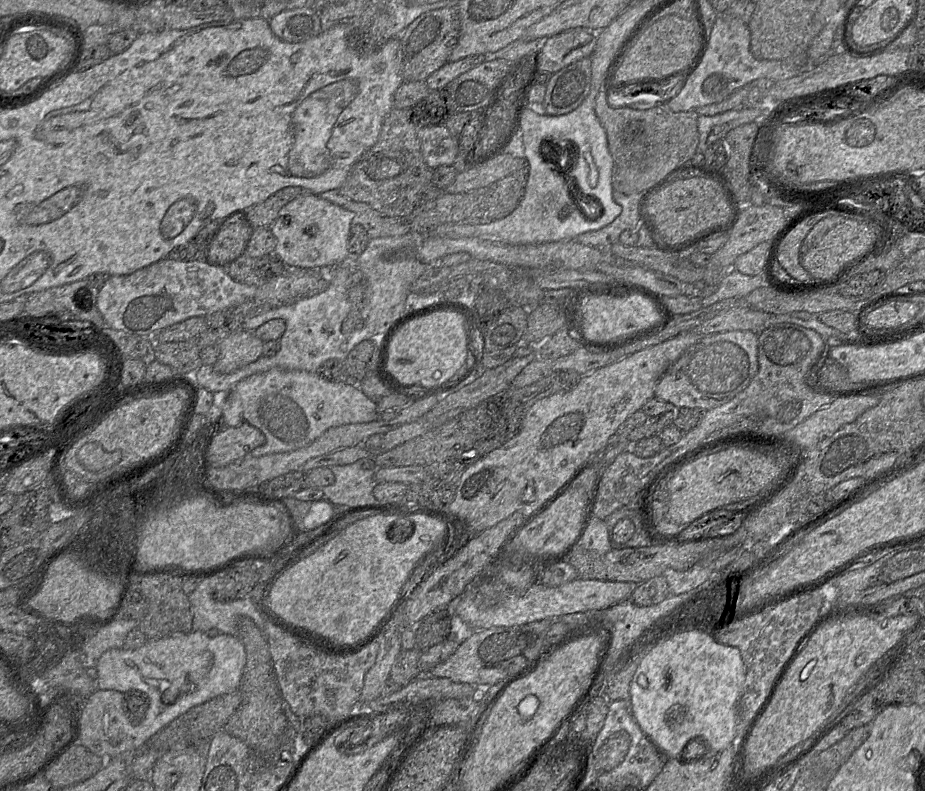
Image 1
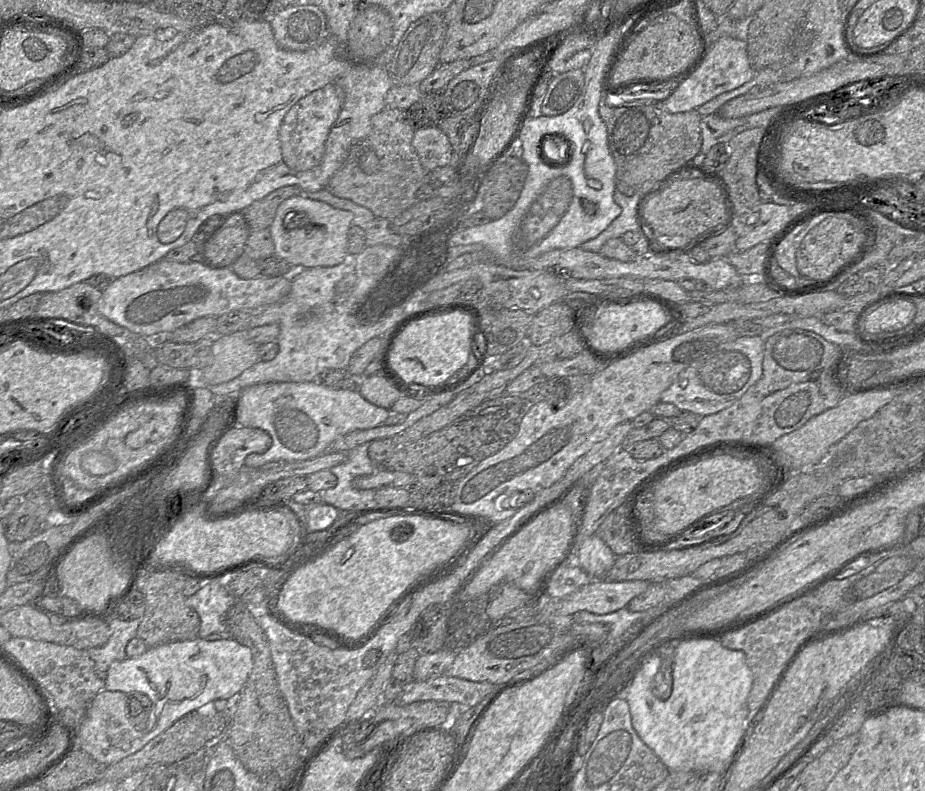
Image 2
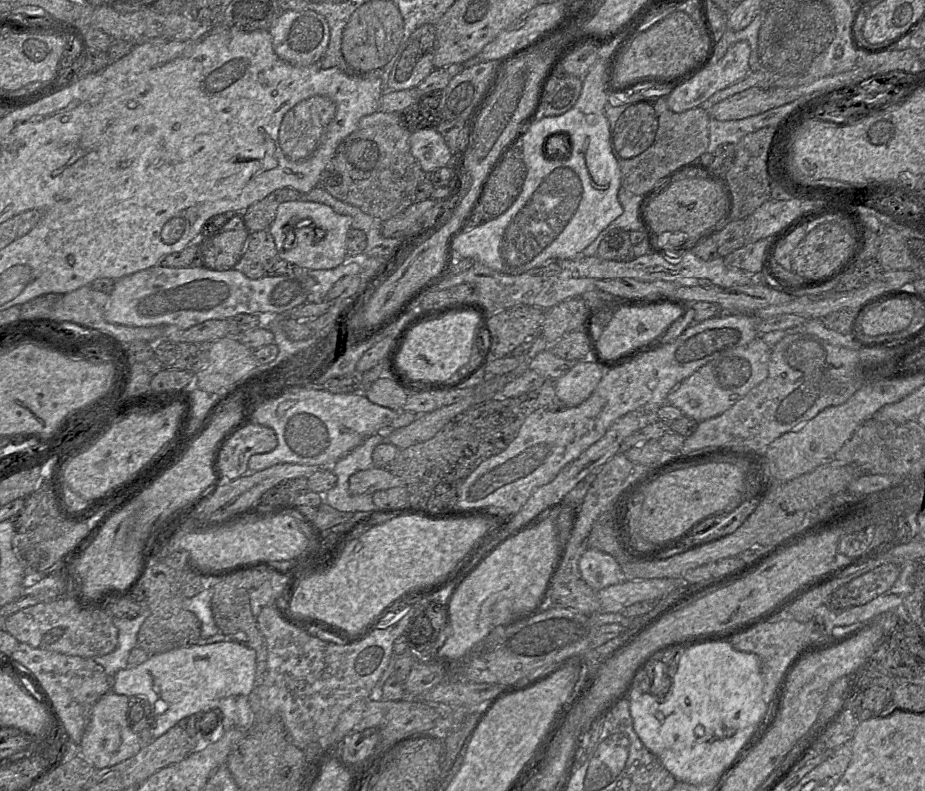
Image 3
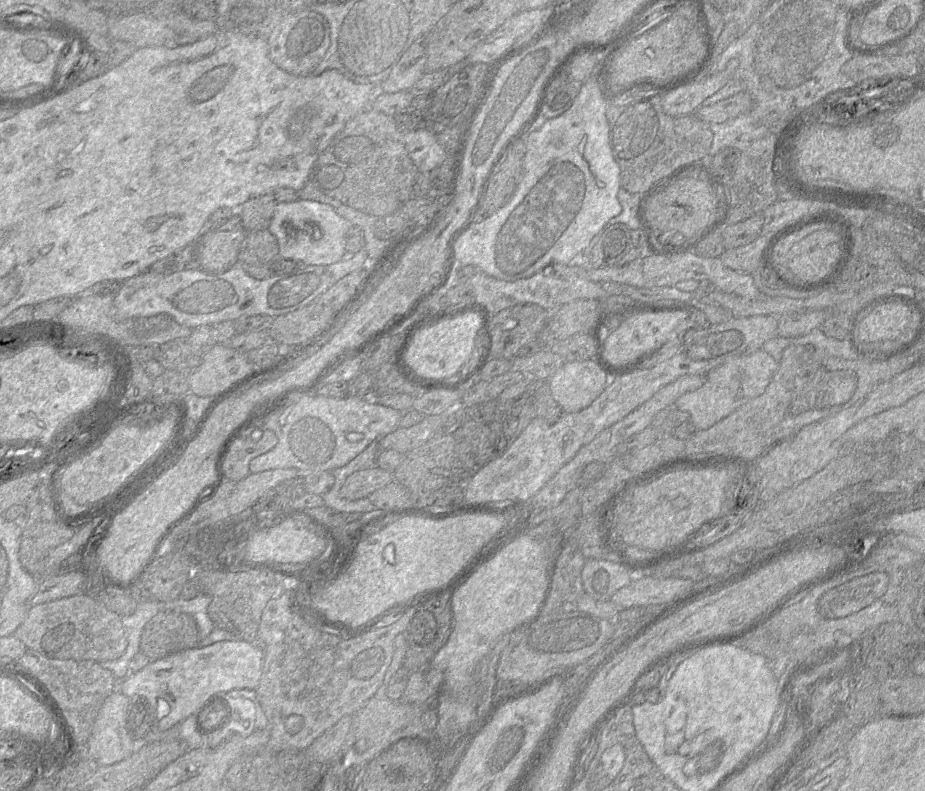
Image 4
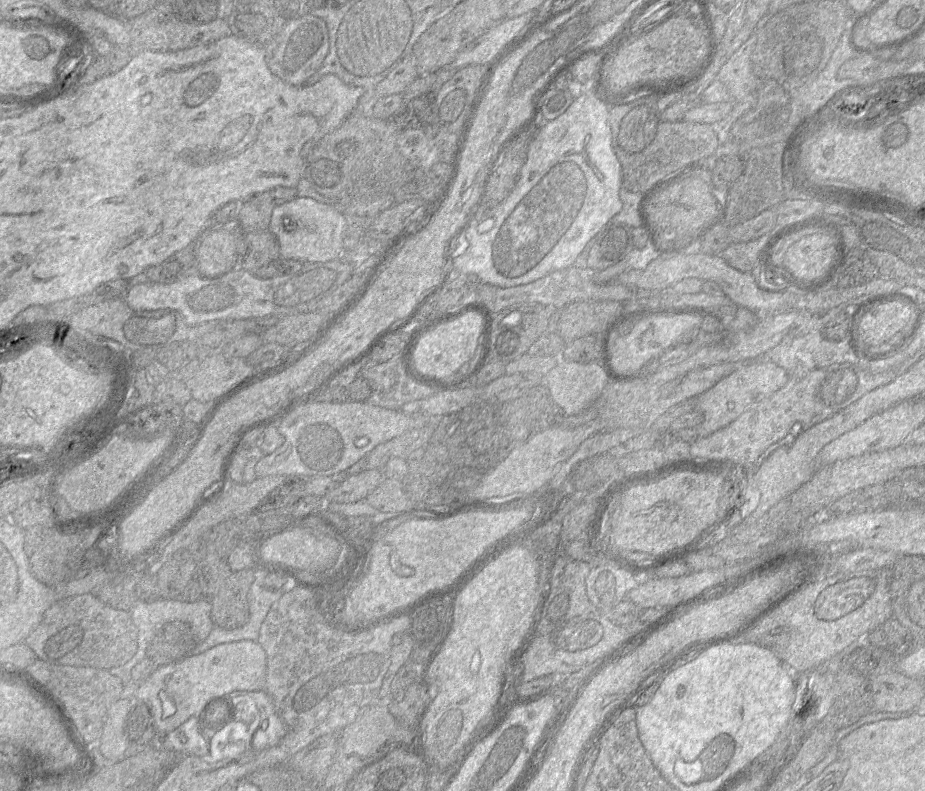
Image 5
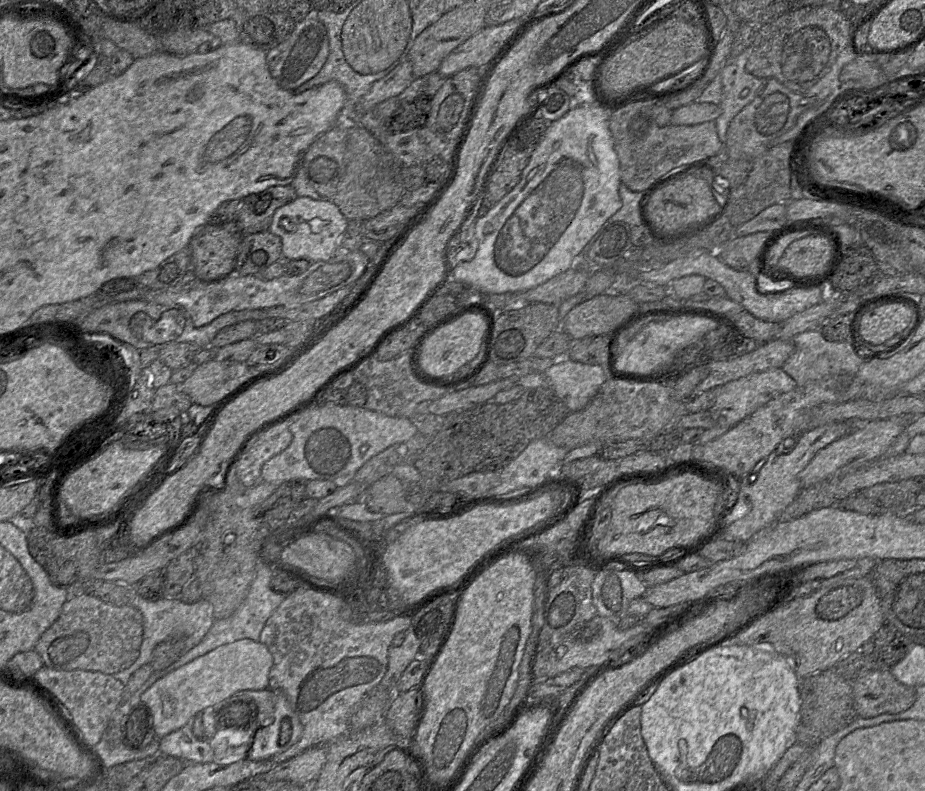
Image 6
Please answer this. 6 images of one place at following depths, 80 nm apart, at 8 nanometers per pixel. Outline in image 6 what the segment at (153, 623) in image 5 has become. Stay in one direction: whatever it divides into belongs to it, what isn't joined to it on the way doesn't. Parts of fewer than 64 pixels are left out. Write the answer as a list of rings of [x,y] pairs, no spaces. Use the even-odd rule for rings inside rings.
[[[136,594],[129,605],[142,614],[143,637],[140,653],[135,662],[130,667],[113,674],[114,678],[124,685],[128,683],[129,678],[137,669],[150,663],[152,652],[157,644],[165,640],[183,639],[186,651],[189,651],[202,640],[214,622],[213,607],[203,598],[195,603],[187,604],[179,598],[161,597],[157,600],[147,600]]]

